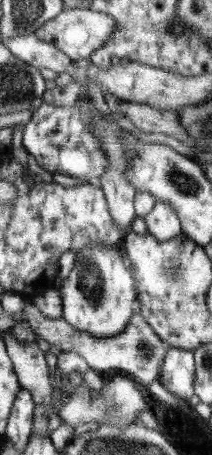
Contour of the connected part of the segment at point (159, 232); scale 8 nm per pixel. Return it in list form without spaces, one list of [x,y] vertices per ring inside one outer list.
[[[157,201],[144,220],[148,226],[147,231],[160,241],[170,240],[181,232],[181,222],[174,207],[165,201]]]

